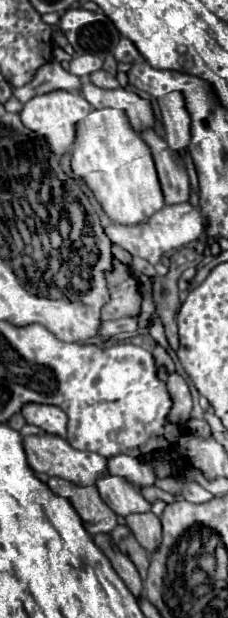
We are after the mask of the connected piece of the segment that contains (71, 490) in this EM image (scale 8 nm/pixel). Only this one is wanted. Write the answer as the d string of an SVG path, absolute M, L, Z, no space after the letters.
M50 478L48 486L54 494L70 500L82 522L88 522L84 526L90 534L106 534L118 524L116 514L106 506L94 486L82 488L62 478Z

